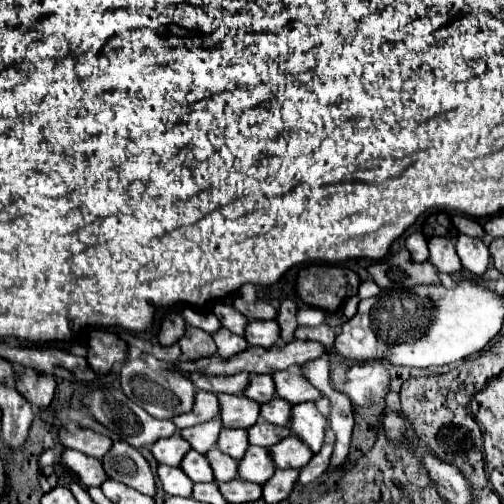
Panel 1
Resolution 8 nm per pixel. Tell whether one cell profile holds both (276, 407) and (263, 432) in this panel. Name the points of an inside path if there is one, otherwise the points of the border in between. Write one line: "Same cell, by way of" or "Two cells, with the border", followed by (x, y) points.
Two cells, with the border (260, 418), (263, 418), (266, 422), (272, 423), (273, 425), (283, 427), (286, 426)

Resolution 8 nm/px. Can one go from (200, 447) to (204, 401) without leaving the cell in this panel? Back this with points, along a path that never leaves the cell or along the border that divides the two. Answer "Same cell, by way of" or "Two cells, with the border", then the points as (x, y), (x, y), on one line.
Two cells, with the border (178, 429), (194, 427), (197, 426), (199, 423), (206, 423), (211, 419), (218, 418)

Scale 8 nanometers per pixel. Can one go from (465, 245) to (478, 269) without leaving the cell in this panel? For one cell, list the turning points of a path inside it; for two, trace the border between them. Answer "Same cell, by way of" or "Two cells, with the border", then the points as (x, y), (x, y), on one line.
Same cell, by way of (467, 257)

